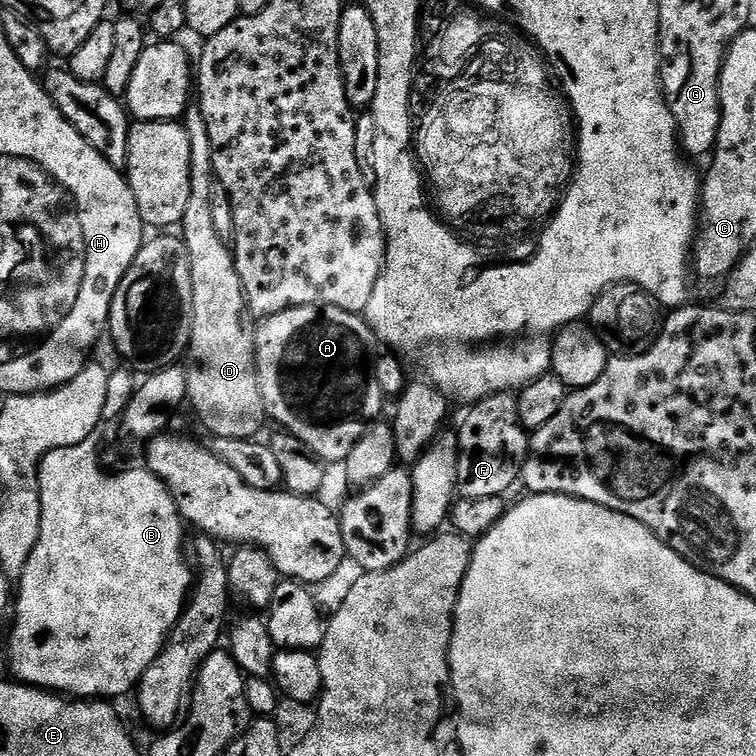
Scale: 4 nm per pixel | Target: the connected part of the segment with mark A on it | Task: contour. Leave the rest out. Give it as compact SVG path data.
M315 304L291 308L289 312L267 317L261 324L264 325L255 329L256 373L265 413L271 419L273 416L283 431L301 440L313 456L329 465L339 465L348 459L356 443L365 434L364 411L368 404L381 403L382 400L379 391L376 391L378 378L374 356L368 353L368 347L374 344L368 321L355 312Z

